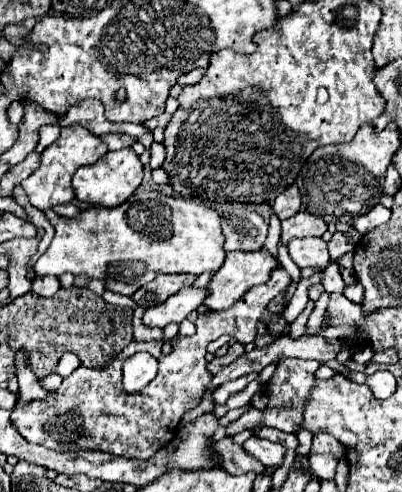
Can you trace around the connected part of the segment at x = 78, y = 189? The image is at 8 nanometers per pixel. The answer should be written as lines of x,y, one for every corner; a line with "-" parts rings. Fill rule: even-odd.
127,147
121,151
107,151
97,163
79,167
73,175
73,191
75,197
83,203
99,207
117,207
119,203
131,197
131,193
141,185
141,181
143,181
143,165
139,161
139,155

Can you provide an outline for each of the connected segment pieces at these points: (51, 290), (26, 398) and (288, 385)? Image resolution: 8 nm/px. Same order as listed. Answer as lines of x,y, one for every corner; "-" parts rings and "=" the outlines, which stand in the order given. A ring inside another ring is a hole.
35,277
33,289
37,295
55,295
61,289
61,283
57,277
=
19,355
17,357
17,379
19,379
19,399
17,399
17,405
15,407
23,407
27,405
31,399
39,399
39,401
45,401
49,399
51,395
55,395
55,391
49,391
45,389
39,379
29,371
27,363
25,363
25,355
=
281,359
281,363
277,363
273,377
265,383
265,389
269,391
269,403
265,409
249,409
247,413
243,413
235,423
231,423
227,427
227,435
235,435
243,429
253,429
257,423
269,425
269,427
277,427
285,433
297,433
299,431
299,423
301,423
301,411
305,405
305,399
309,395
309,387
313,387
313,373
317,371
321,363
319,361
303,361
303,359

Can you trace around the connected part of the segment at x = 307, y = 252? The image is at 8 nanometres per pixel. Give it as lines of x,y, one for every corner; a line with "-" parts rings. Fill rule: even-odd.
305,237
305,239
291,239
289,255
299,267
327,267
329,253
327,243
321,237

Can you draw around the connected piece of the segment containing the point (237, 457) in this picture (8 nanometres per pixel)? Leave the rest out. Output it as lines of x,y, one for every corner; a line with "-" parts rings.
225,437
225,439
217,441
215,451
223,461
223,469
231,471
233,475
241,475
247,471
255,471
257,475
265,473
265,467
261,463
257,463
257,459
249,457
249,453
245,449
241,449
241,445
237,445
233,441
233,437

